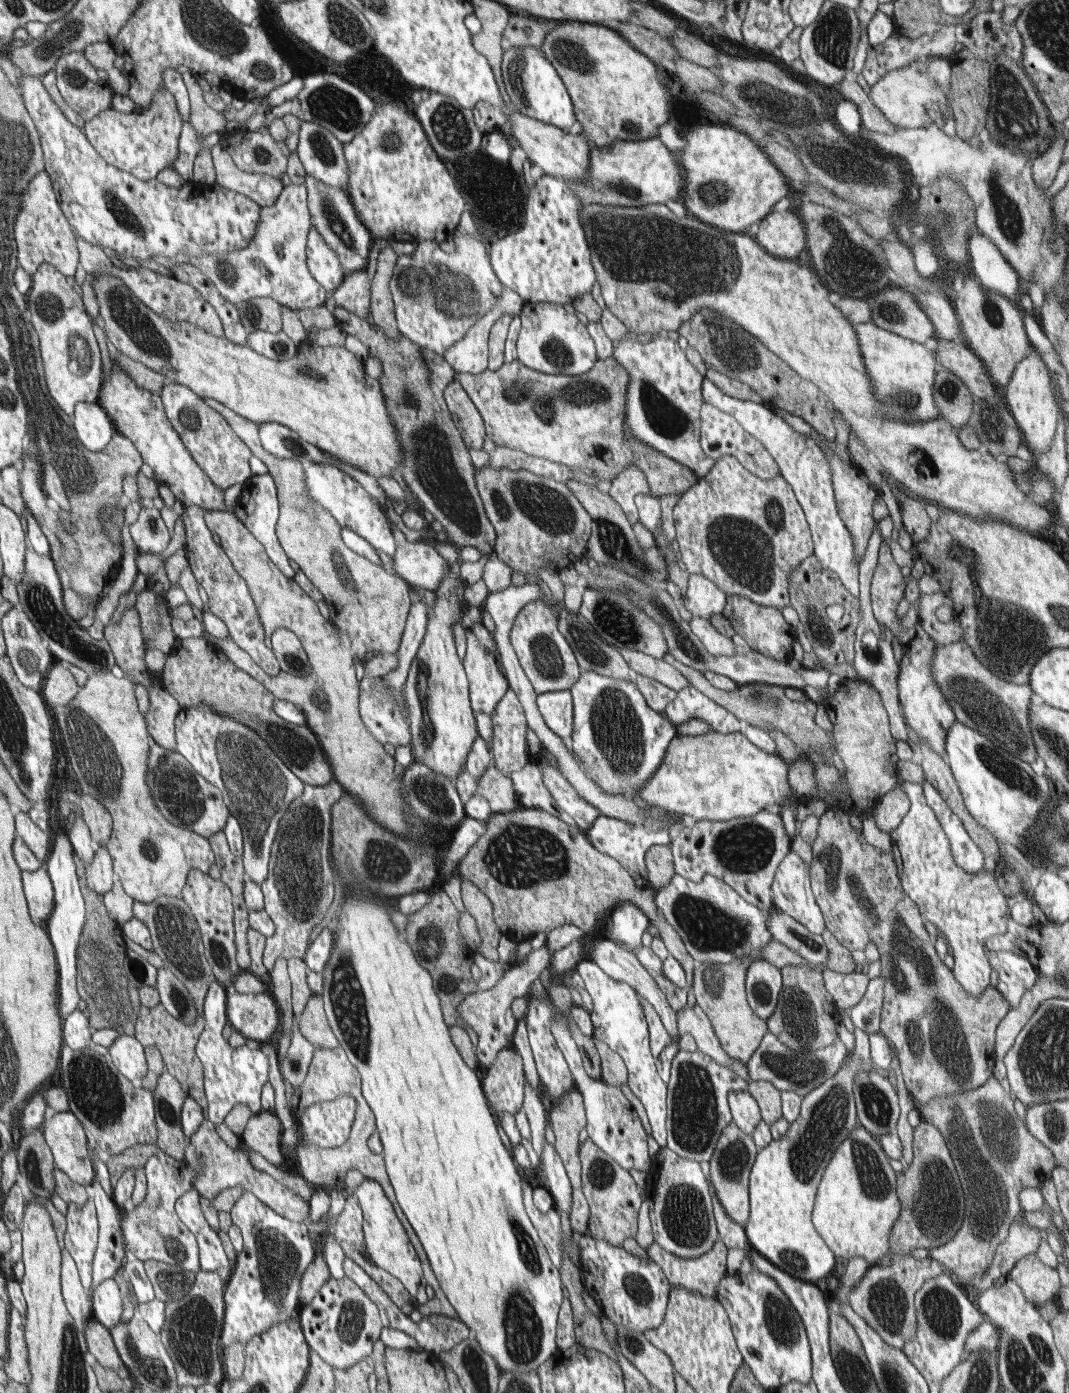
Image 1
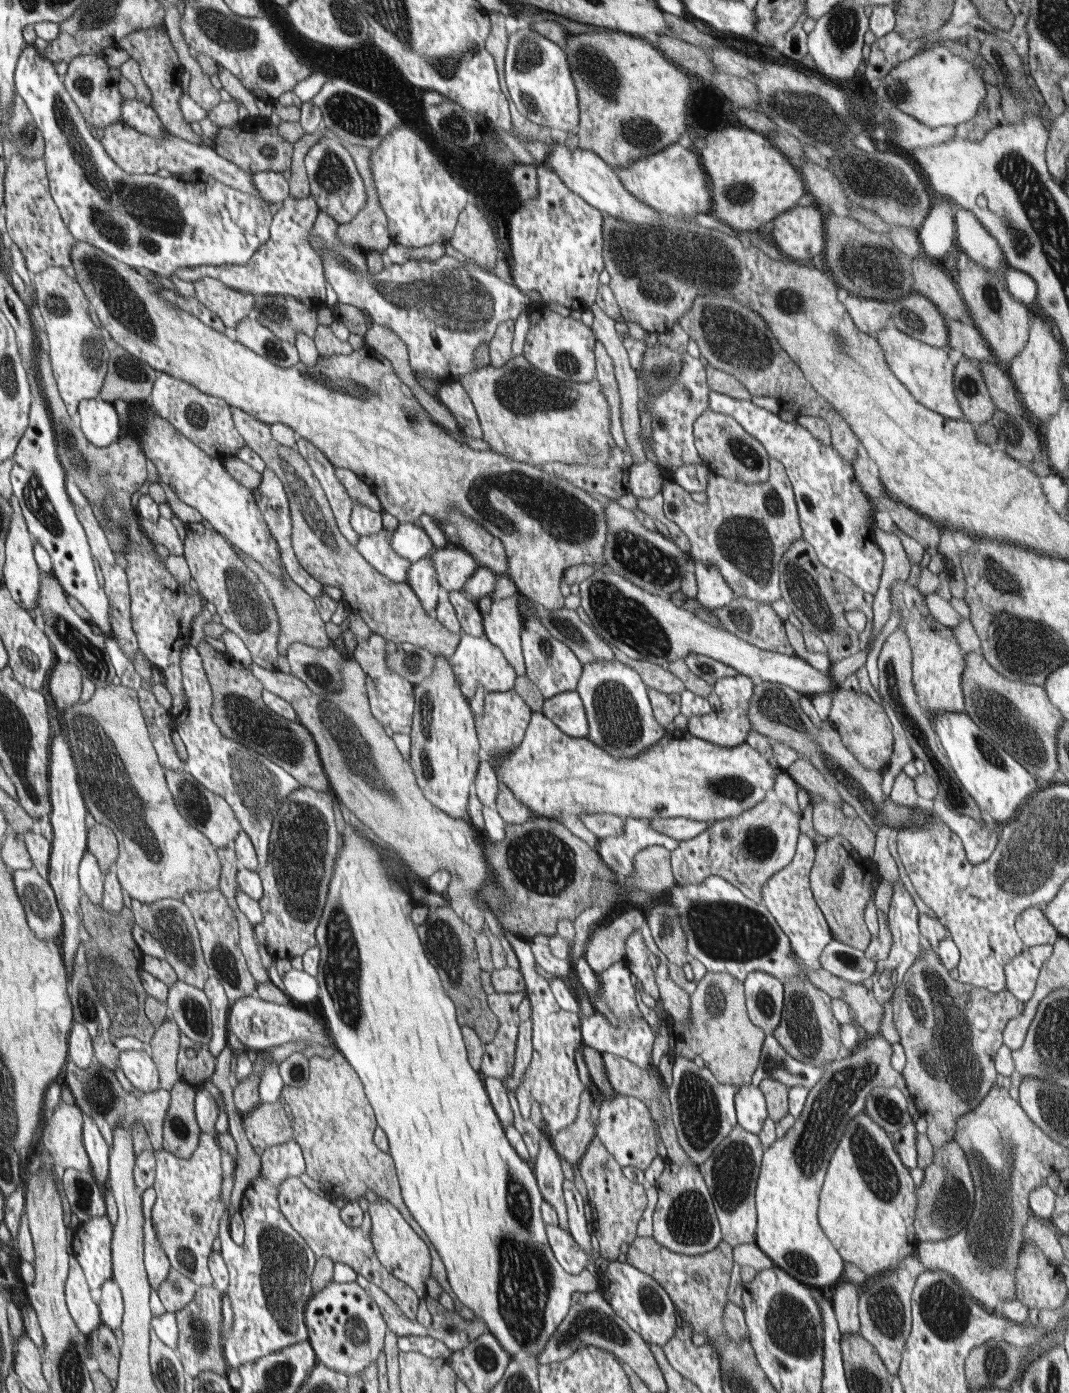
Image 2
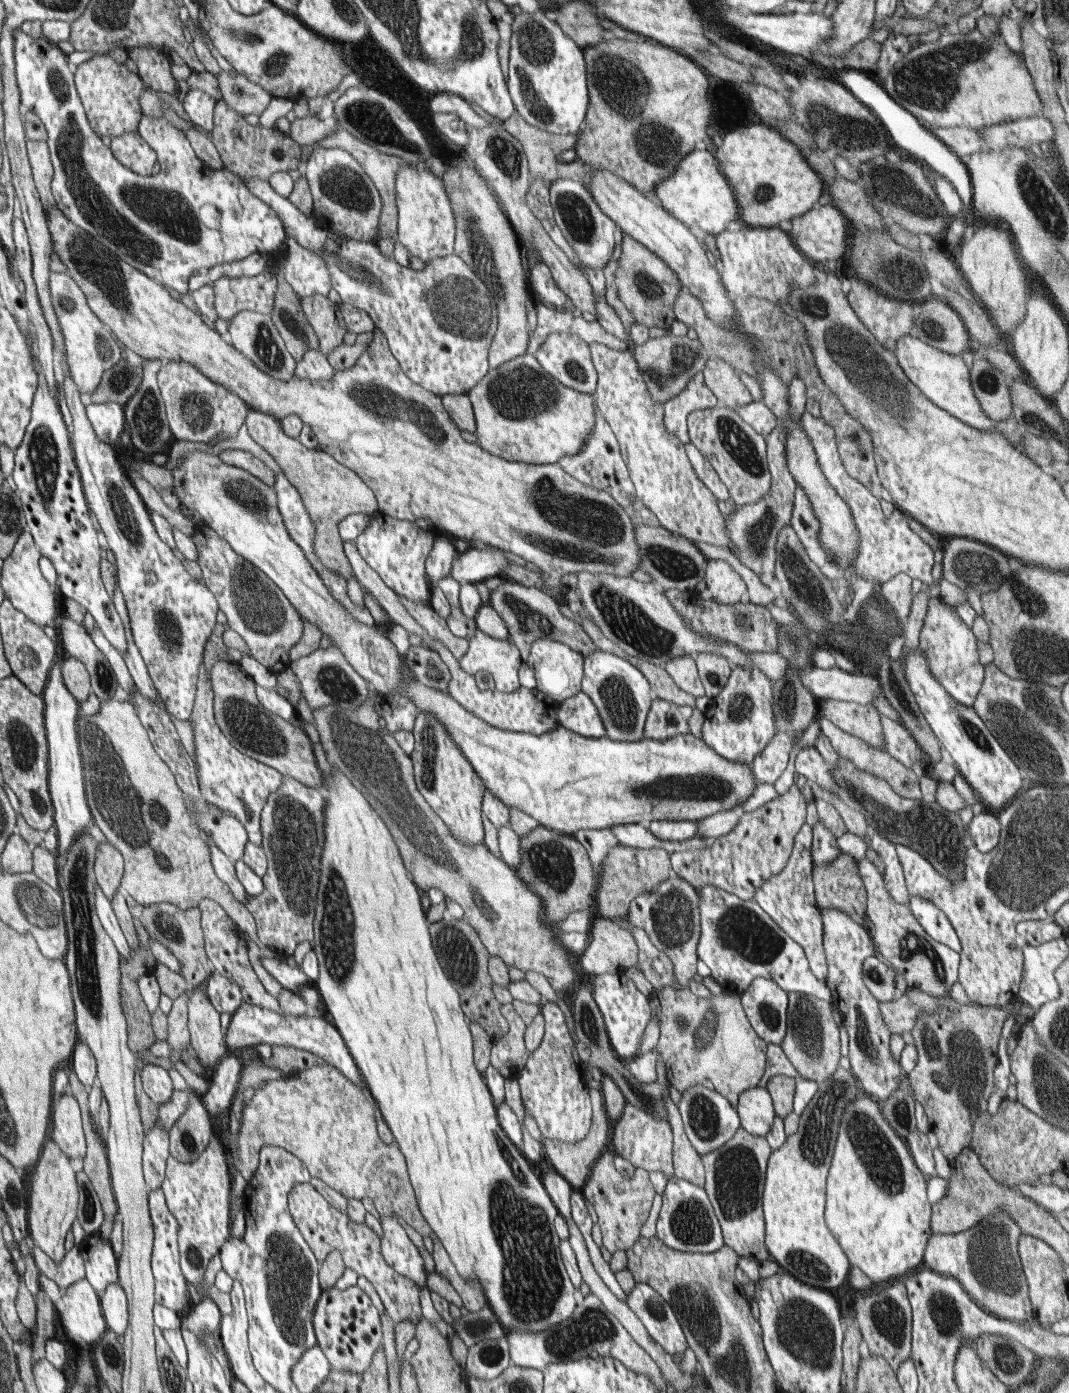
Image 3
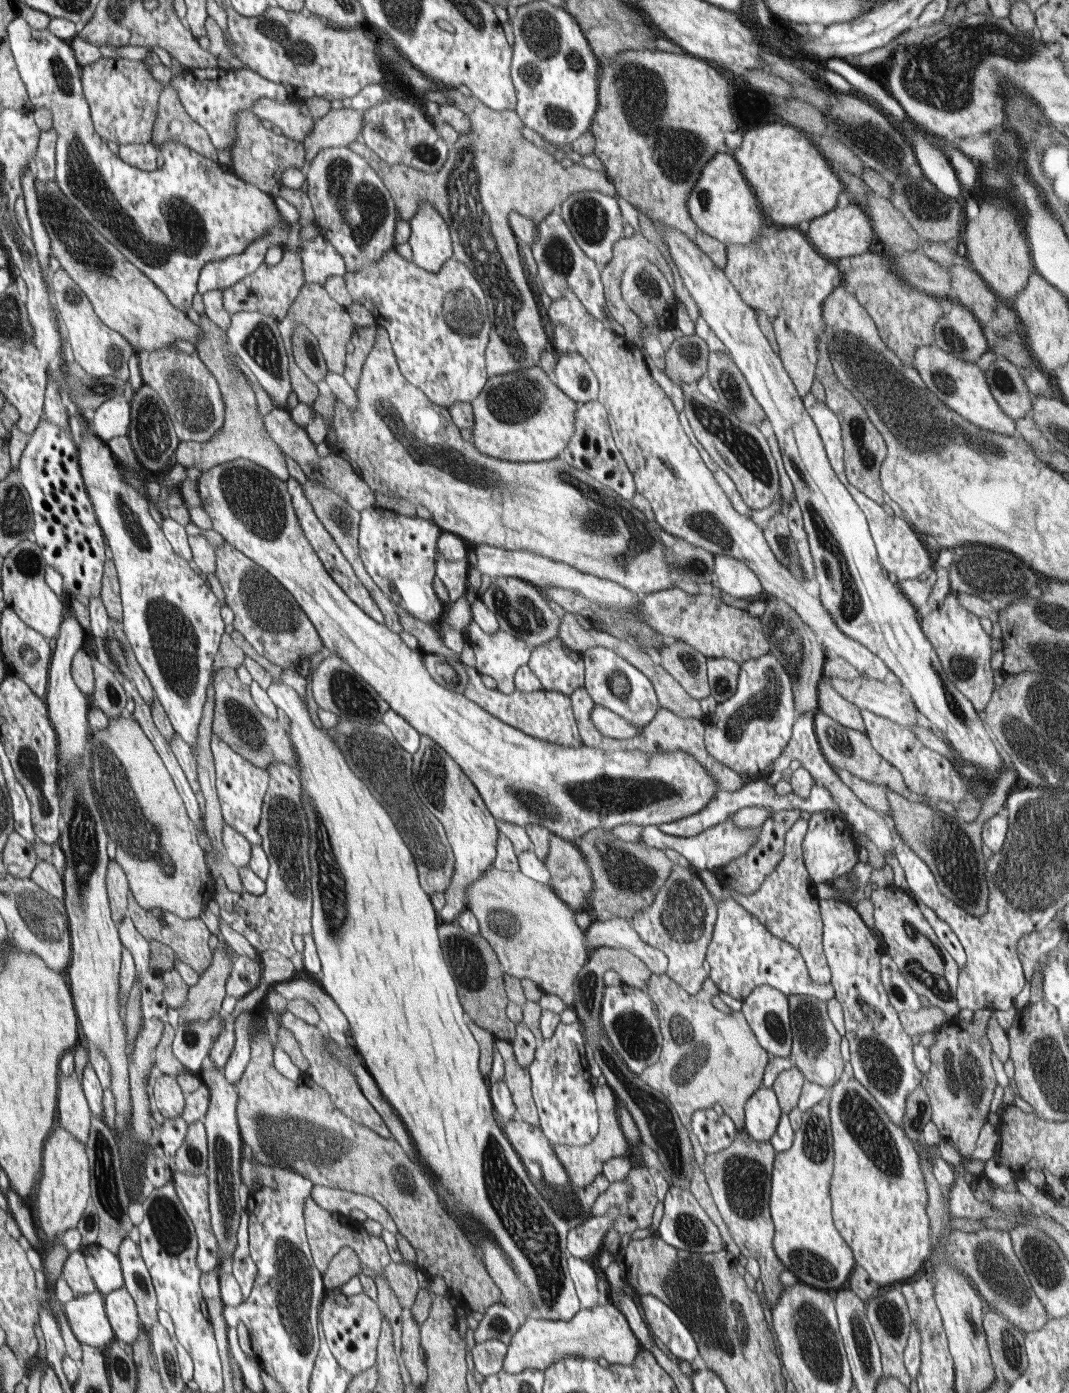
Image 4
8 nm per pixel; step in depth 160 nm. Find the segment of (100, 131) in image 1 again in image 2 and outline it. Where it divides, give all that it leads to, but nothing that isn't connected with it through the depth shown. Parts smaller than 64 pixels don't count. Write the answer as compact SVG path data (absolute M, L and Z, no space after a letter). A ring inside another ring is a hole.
M120 121L104 128L104 137L101 138L101 142L111 159L114 159L115 163L127 174L156 175L158 170L168 170L168 172L176 174L200 170L206 177L226 183L227 186L234 187L235 190L240 190L246 195L258 197L258 192L252 182L252 175L247 171L241 170L236 164L220 157L212 148L188 142L187 139L180 138L170 132L168 134L168 139L154 139Z

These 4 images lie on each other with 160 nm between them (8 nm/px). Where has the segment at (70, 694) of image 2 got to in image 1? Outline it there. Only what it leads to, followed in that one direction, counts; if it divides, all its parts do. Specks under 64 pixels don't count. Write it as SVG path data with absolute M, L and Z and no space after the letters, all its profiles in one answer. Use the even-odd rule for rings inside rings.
M64 663L54 664L42 685L41 694L53 708L67 706L79 693L79 686Z

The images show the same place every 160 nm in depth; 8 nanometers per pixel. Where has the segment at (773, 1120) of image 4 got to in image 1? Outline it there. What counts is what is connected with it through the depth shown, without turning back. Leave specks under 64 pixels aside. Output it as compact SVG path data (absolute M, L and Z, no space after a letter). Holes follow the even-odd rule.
M732 1091L728 1094L732 1123L744 1134L752 1135L761 1122L757 1100L747 1091Z

